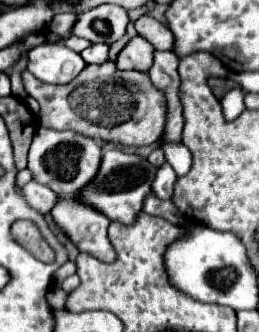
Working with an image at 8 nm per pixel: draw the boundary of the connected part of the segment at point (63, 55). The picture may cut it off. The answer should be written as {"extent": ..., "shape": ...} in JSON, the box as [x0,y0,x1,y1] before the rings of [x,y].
{"extent":[27,43,85,83],"shape":[[[43,43],[29,51],[27,71],[43,83],[69,83],[85,65],[81,55],[67,49],[63,43]]]}

